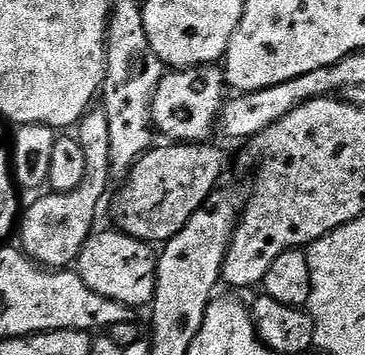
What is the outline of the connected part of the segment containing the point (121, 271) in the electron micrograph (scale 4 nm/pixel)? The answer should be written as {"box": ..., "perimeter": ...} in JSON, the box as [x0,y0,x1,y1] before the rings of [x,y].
{"box":[77,229,157,309],"perimeter":[[[118,229],[96,230],[81,249],[77,274],[83,278],[85,285],[89,285],[89,289],[93,289],[93,293],[101,293],[101,297],[109,297],[121,305],[138,309],[146,308],[155,298],[156,266],[157,255],[152,244],[142,243]]]}

